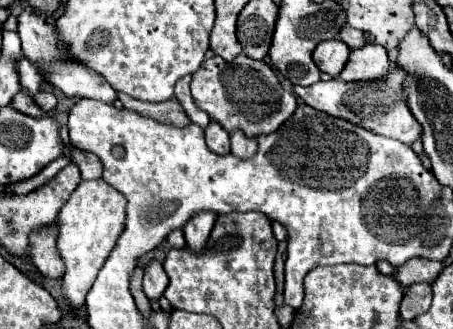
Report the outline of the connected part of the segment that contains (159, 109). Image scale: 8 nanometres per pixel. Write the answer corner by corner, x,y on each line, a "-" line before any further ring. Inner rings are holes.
118,92
118,100
120,100
126,108
132,108
132,110
139,114
144,114
144,116
156,120
168,120
168,122
174,124
174,126
182,126
182,124
188,124
188,122
190,122
176,98
160,103
150,103
136,100
136,98
132,98
132,96
124,94
124,92

